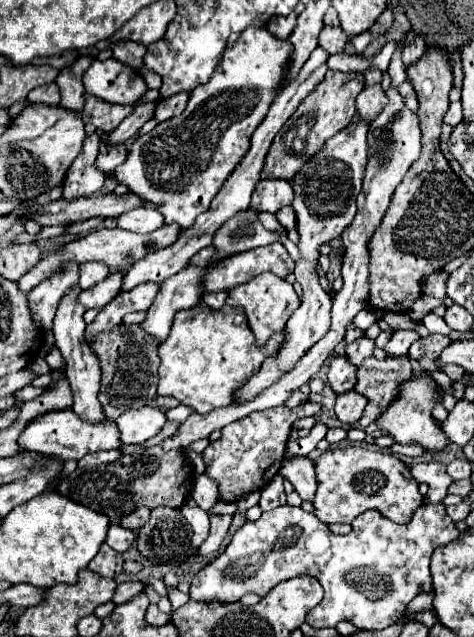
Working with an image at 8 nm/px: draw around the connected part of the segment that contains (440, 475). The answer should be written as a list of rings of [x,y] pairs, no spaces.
[[[423,462],[409,468],[411,476],[417,482],[425,482],[429,486],[429,492],[425,496],[427,502],[439,504],[447,496],[447,488],[453,484],[453,478],[445,472],[445,464],[441,462]]]

